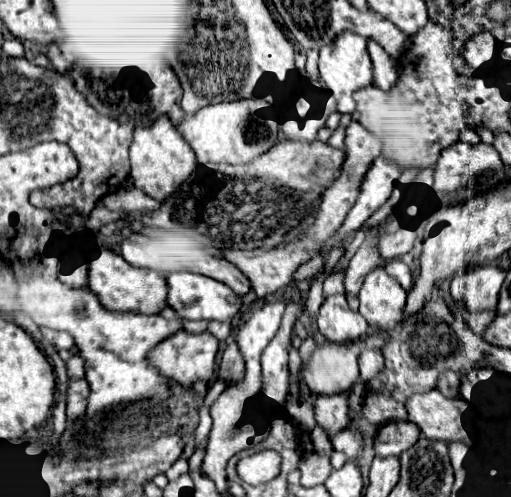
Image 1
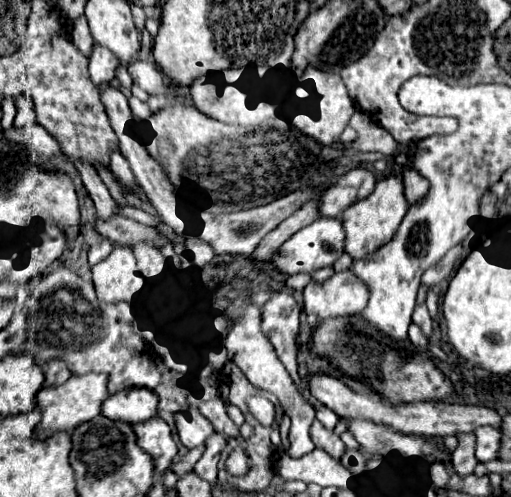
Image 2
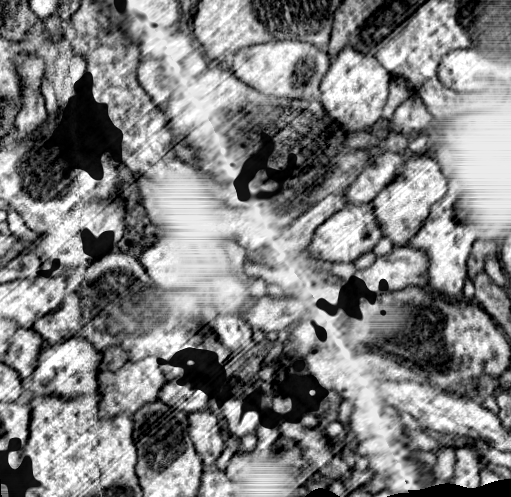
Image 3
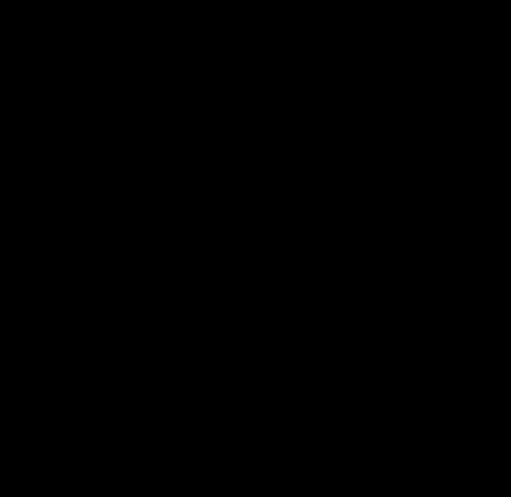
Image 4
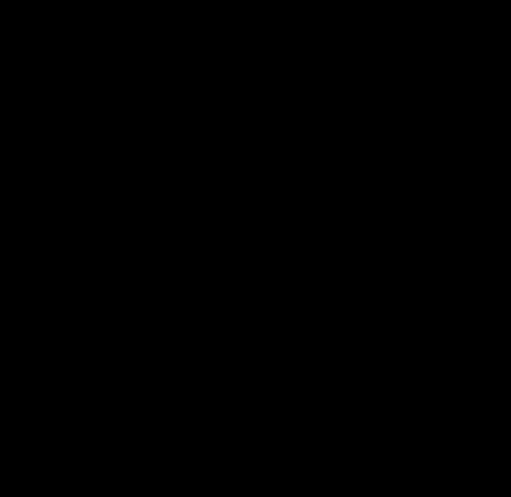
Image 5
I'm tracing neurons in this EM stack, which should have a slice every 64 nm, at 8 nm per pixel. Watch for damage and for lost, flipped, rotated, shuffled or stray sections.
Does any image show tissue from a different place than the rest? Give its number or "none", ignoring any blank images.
none

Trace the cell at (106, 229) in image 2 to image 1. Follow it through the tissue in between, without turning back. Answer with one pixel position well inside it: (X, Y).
(395, 245)

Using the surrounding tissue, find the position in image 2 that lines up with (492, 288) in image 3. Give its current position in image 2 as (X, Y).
(435, 331)

